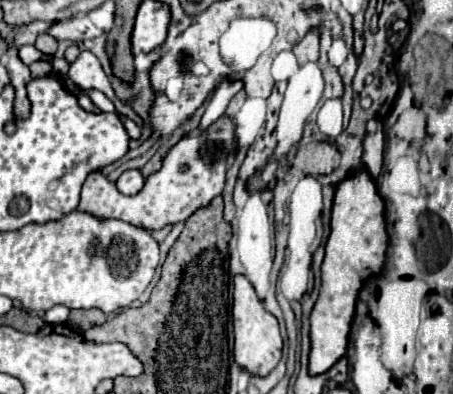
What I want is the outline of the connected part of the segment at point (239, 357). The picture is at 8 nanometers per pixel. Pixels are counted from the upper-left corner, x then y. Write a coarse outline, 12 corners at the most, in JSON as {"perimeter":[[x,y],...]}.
{"perimeter":[[233,278],[233,354],[265,376],[283,348],[253,284]]}

